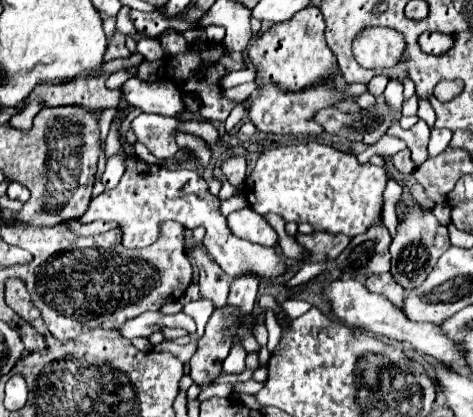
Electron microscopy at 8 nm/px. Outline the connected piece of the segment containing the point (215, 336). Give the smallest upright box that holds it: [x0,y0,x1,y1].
[190,314,230,390]

